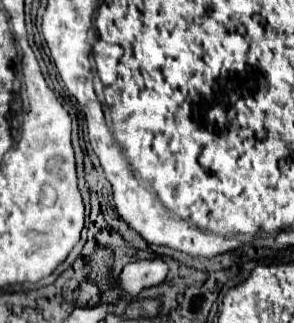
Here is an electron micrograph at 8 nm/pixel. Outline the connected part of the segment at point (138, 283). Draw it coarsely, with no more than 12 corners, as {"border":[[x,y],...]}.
{"border":[[135,261],[123,267],[117,287],[129,297],[159,285],[167,263]]}

